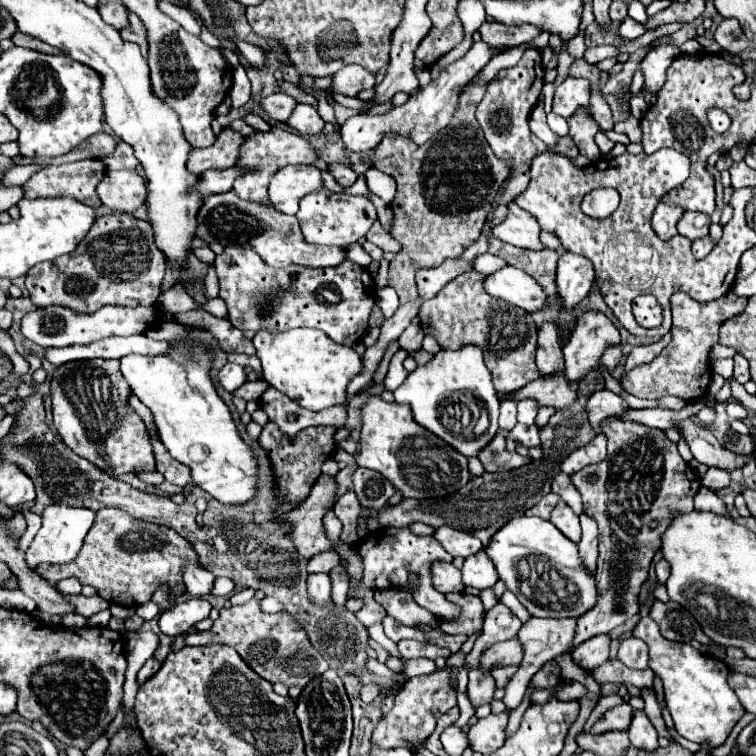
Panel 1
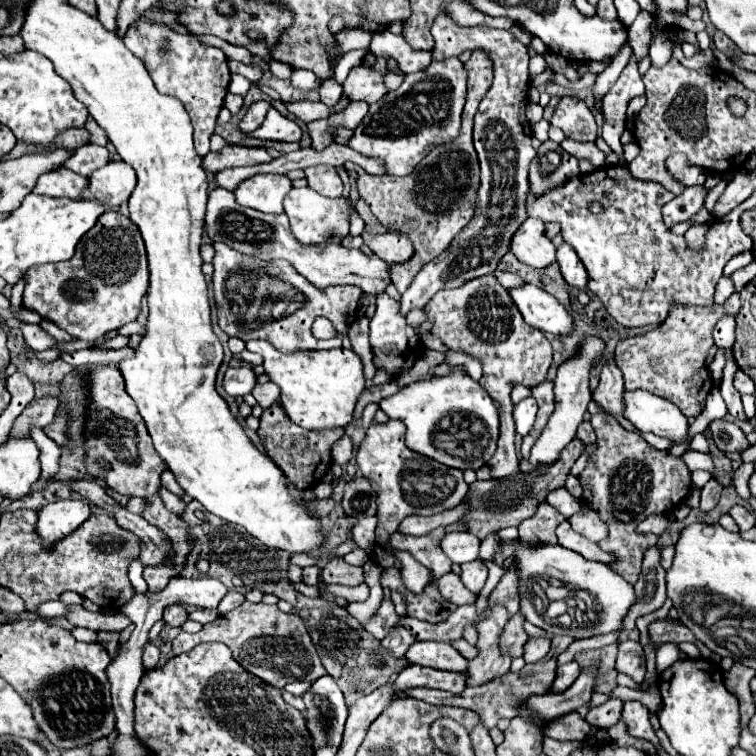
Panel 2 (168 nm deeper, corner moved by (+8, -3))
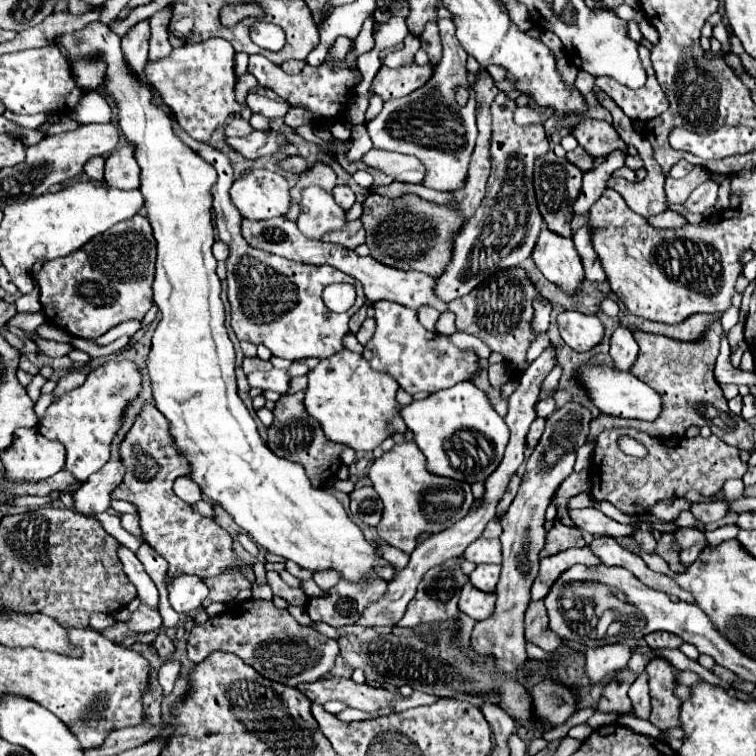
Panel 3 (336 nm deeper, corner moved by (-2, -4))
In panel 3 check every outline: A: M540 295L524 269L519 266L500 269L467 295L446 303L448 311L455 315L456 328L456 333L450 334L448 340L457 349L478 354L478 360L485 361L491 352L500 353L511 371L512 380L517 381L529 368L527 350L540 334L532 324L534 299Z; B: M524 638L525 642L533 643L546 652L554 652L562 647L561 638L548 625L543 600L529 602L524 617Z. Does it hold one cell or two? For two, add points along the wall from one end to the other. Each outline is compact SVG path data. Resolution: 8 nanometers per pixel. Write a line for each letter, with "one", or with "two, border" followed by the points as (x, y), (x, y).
A: two, border (456, 332), (463, 331), (476, 336), (491, 351)
B: one

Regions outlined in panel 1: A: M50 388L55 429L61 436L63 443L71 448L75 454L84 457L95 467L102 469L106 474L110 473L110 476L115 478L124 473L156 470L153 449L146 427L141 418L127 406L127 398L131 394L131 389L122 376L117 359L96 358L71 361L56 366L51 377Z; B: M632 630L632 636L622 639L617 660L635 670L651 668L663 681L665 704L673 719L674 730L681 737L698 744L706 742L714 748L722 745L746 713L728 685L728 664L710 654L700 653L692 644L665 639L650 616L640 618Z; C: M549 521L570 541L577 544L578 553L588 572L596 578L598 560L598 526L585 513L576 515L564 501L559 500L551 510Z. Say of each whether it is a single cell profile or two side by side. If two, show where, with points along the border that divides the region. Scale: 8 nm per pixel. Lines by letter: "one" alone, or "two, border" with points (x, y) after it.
A: one
B: two, border (631, 636), (640, 638), (647, 646), (648, 667)
C: two, border (580, 515), (579, 527), (581, 535), (578, 543)

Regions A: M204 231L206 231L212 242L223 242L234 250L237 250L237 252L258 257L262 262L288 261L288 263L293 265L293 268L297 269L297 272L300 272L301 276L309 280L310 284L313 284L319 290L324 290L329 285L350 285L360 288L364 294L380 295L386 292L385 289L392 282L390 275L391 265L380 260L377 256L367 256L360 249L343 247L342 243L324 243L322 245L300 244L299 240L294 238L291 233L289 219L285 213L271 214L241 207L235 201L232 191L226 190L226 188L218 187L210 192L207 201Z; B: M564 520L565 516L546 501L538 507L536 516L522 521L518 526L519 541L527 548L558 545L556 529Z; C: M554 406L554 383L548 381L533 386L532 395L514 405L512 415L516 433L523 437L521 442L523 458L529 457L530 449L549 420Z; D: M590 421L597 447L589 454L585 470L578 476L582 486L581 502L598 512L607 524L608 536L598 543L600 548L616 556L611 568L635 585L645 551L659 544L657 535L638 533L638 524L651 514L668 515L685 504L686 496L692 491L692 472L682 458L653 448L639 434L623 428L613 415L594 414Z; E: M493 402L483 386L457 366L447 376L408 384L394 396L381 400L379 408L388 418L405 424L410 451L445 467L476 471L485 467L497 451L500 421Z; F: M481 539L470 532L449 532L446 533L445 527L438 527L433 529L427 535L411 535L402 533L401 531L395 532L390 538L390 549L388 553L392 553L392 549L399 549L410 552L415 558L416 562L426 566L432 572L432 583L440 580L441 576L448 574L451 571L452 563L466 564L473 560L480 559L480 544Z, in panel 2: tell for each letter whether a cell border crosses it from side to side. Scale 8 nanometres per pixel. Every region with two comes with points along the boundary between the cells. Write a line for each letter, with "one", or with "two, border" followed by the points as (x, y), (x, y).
A: one
B: one
C: two, border (532, 395), (537, 404), (537, 410), (532, 427), (522, 436)
D: one
E: one
F: two, border (446, 533), (441, 538), (440, 547), (451, 563)

